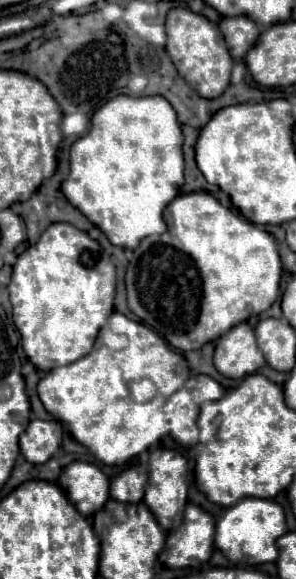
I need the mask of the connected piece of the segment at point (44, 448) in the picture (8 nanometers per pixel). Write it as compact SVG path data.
M33 419L29 427L19 435L21 453L29 463L45 463L55 455L61 445L63 425L59 421L41 421Z

